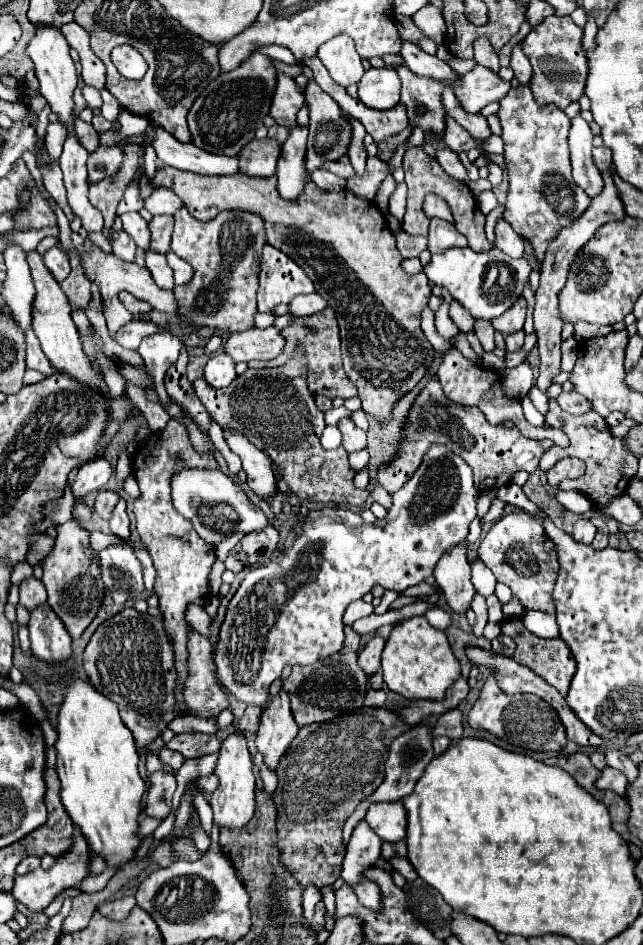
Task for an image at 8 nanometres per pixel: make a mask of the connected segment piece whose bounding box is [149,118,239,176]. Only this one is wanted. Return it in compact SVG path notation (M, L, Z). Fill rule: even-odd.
M149 118L149 122L153 126L151 146L155 148L157 156L165 164L169 164L173 168L179 168L179 170L191 170L191 172L207 174L207 176L227 176L227 174L239 172L237 158L203 152L195 144L179 144L153 118Z

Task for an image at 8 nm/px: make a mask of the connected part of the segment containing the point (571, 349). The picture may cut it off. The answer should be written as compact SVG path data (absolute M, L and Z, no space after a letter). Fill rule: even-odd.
M571 336L567 340L563 340L563 346L561 346L561 352L563 352L563 370L571 370L575 366L575 360L577 360L577 340Z

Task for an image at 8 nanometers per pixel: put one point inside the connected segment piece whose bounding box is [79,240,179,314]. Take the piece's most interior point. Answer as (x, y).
(107, 270)

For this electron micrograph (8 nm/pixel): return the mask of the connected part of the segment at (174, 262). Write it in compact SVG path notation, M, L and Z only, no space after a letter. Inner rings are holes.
M171 250L167 252L167 262L169 262L169 266L171 266L173 272L175 272L175 284L187 284L187 282L191 282L191 278L193 278L193 268L189 266L189 262L181 260L181 258L175 256Z

